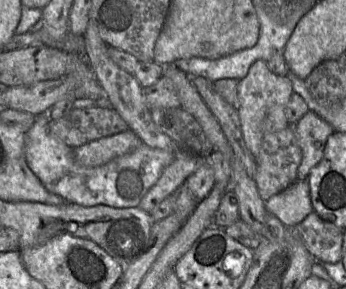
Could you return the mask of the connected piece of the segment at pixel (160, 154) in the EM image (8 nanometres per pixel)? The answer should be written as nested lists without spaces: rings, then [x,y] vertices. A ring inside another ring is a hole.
[[[48,113],[36,115],[34,124],[26,131],[25,157],[27,165],[44,187],[63,197],[66,202],[86,207],[99,204],[114,208],[137,207],[175,158],[174,150],[152,148],[142,142],[132,152],[116,157],[104,165],[86,167],[76,161],[73,147],[50,134],[49,122]]]

